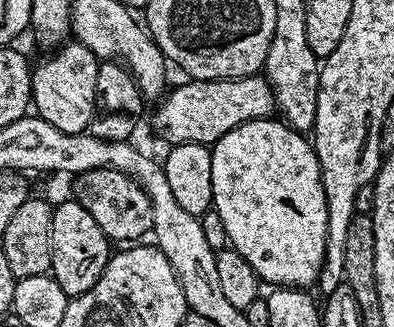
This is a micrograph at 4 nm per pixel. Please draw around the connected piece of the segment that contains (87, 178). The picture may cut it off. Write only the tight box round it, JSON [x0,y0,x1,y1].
[74,167,152,241]

